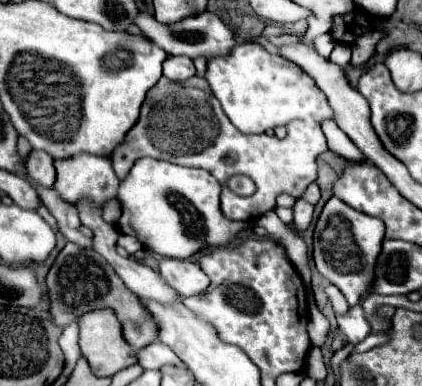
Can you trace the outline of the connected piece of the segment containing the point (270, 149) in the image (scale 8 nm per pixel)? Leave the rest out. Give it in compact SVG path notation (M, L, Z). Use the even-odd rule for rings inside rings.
M159 78L159 82L147 92L141 106L141 118L127 132L123 146L113 152L113 170L119 180L123 180L131 166L139 158L153 156L157 160L167 160L187 168L203 168L211 172L221 184L221 212L229 220L255 220L265 212L275 208L275 198L287 192L299 198L305 188L317 178L317 156L327 152L327 142L319 124L305 124L301 120L287 126L287 138L279 140L267 134L247 136L239 132L225 116L219 100L213 92L199 86L187 86L183 82L173 82L169 78ZM233 174L249 176L257 190L249 198L233 194L225 188L225 182Z

